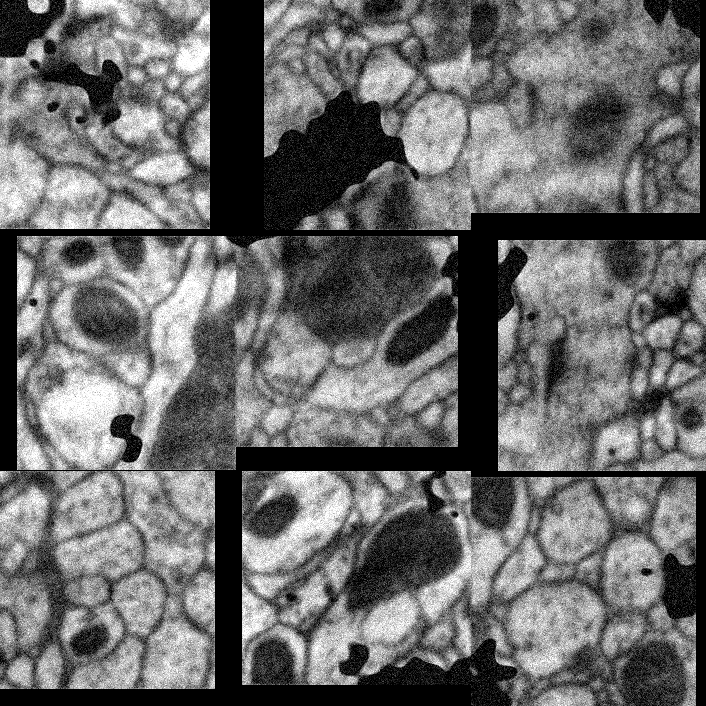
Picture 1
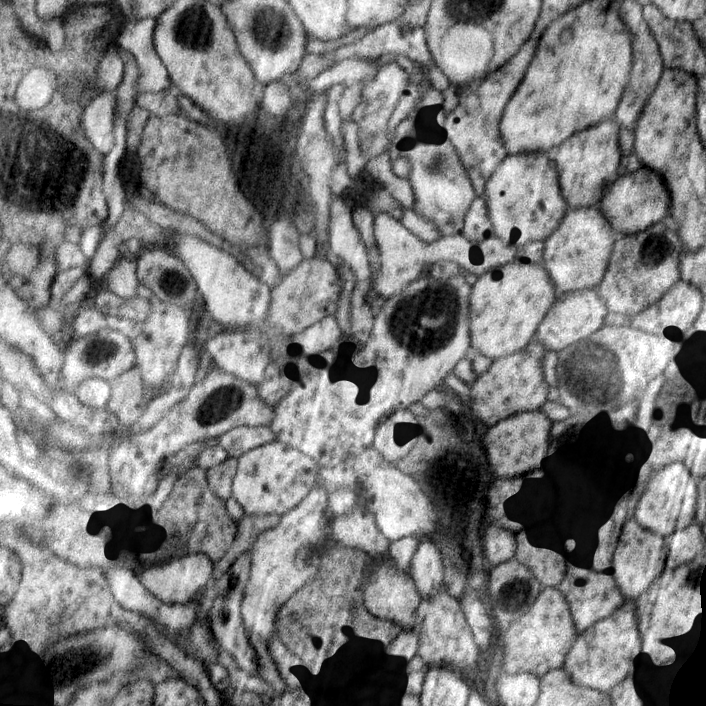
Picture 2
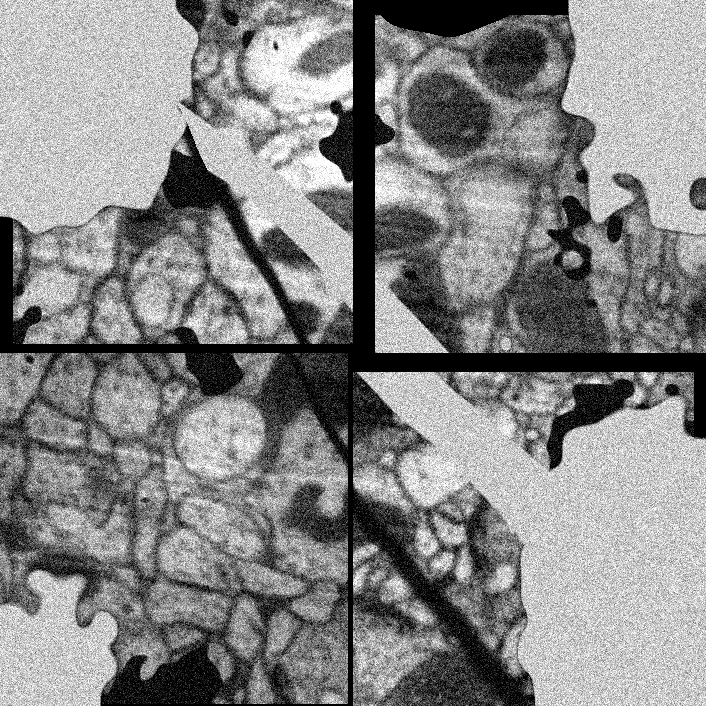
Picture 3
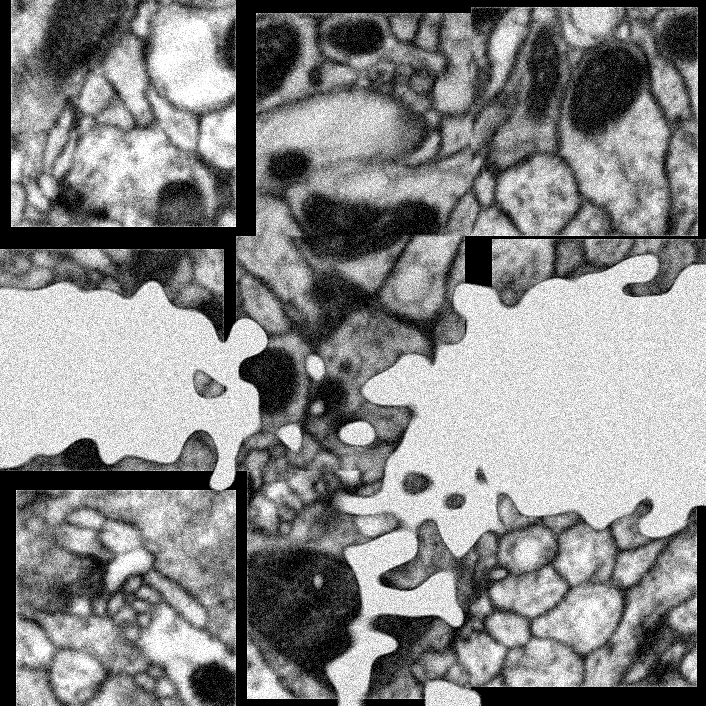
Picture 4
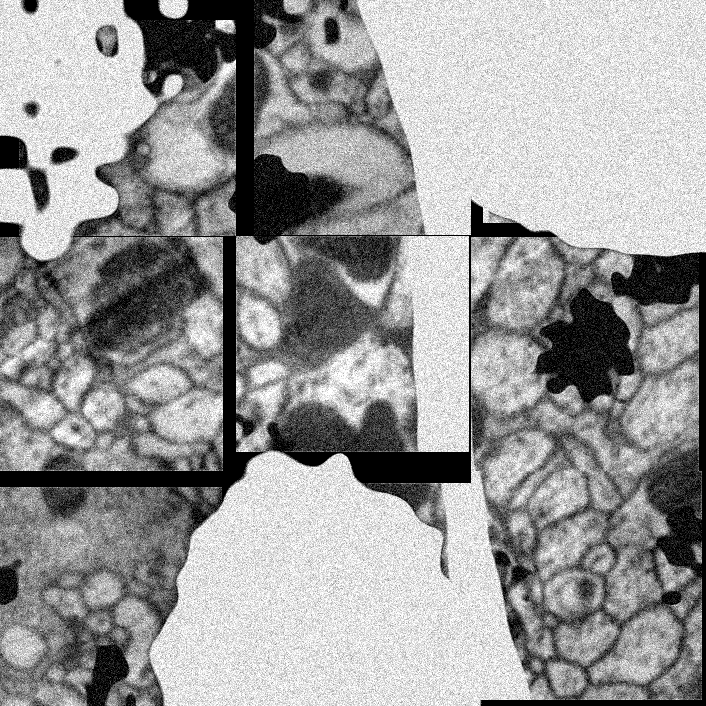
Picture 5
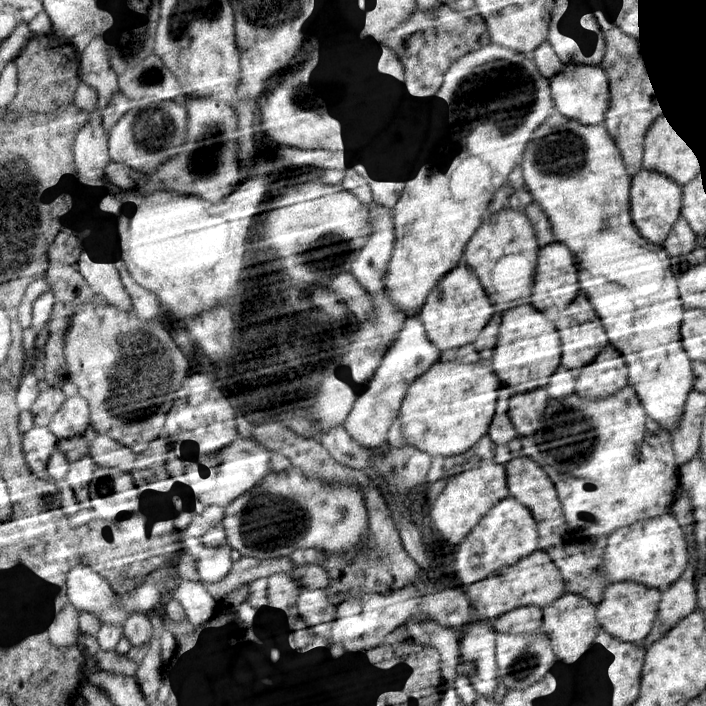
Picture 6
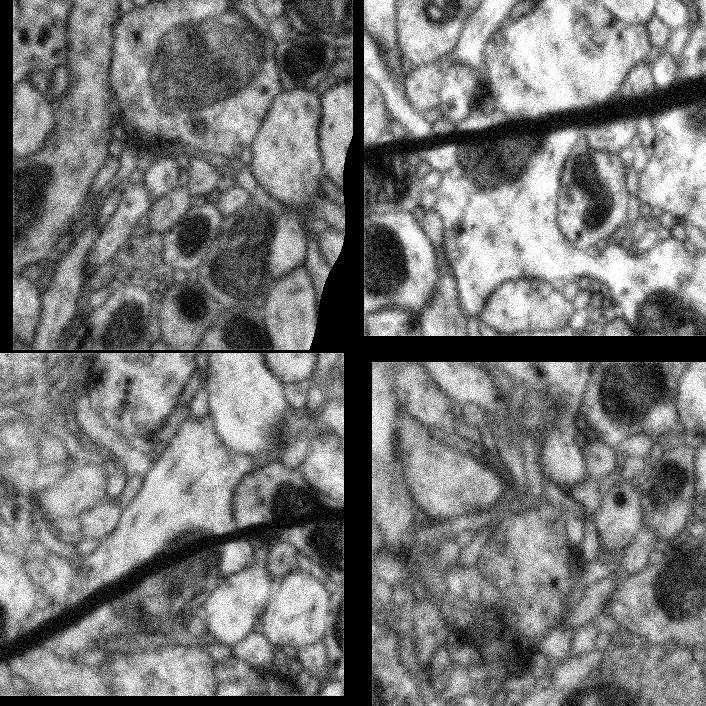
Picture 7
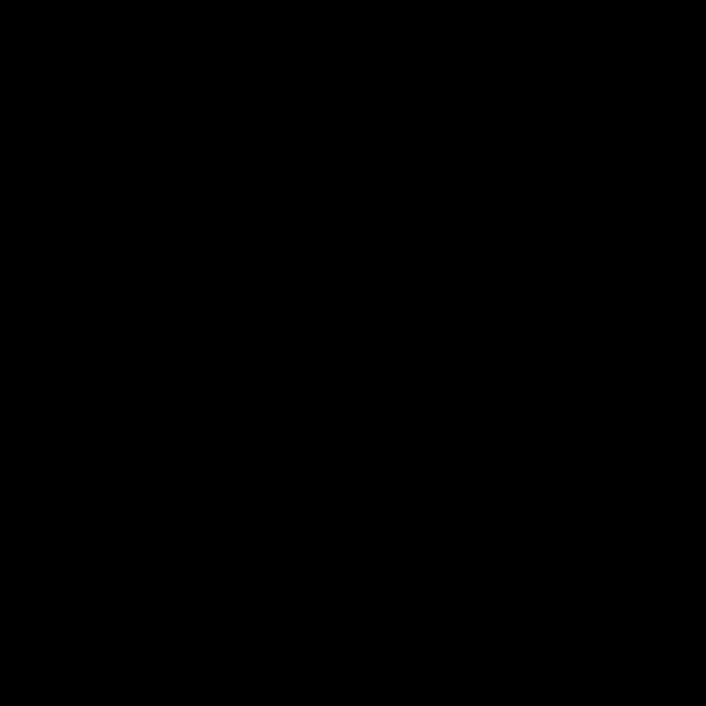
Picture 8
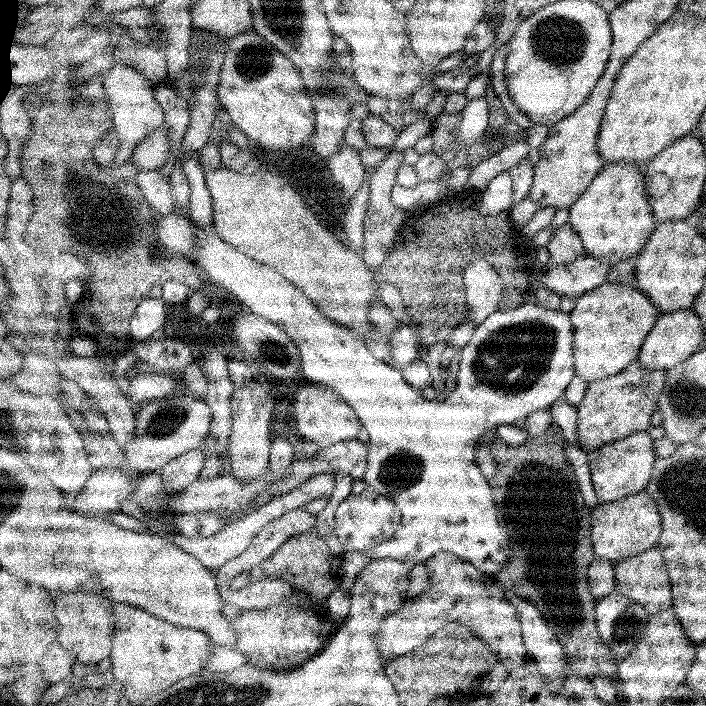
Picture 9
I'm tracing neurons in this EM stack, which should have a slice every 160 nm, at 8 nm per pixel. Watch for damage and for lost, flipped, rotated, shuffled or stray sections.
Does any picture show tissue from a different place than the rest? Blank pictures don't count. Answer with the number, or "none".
7

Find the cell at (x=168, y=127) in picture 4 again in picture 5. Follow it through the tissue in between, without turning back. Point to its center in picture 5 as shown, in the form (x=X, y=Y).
(x=176, y=213)

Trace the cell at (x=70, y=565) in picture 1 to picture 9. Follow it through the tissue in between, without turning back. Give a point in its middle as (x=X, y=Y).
(x=622, y=530)

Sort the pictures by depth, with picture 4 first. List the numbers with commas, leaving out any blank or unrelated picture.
4, 5, 3, 6, 1, 2, 9

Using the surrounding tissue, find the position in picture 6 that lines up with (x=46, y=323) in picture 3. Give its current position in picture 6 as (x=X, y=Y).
(x=613, y=288)

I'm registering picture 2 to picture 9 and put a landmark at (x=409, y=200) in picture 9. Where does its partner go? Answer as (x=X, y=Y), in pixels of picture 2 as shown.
(x=332, y=154)

